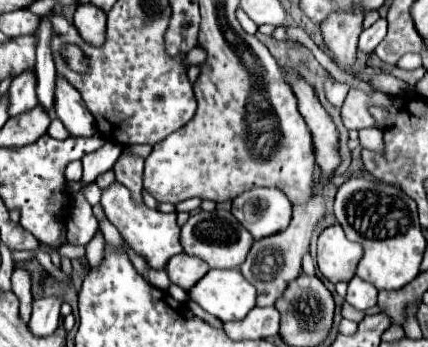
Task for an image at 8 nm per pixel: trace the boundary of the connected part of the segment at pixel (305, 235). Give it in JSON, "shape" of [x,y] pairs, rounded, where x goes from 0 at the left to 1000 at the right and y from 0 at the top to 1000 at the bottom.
{"shape":[[[738,481],[738,493],[734,493],[734,556],[729,556],[724,579],[715,591],[687,597],[682,637],[664,666],[593,695],[575,752],[561,764],[561,781],[565,781],[570,804],[584,810],[598,827],[598,844],[603,844],[598,879],[603,885],[640,879],[640,867],[659,850],[659,833],[668,833],[668,821],[687,798],[696,798],[696,787],[706,781],[706,735],[724,712],[724,683],[729,683],[734,654],[748,643],[748,631],[762,614],[762,597],[757,597],[757,579],[752,579],[743,545],[748,545],[748,487]]]}

